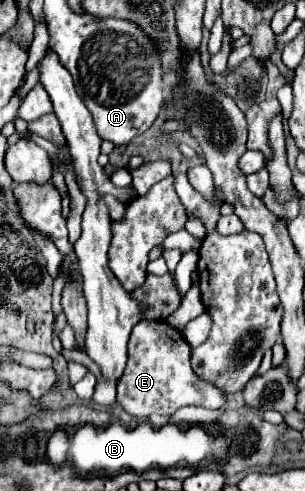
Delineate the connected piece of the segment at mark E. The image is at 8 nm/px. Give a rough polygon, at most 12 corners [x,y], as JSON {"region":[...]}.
{"region":[[163,320],[131,332],[117,402],[137,418],[223,390],[195,374],[189,344]]}

